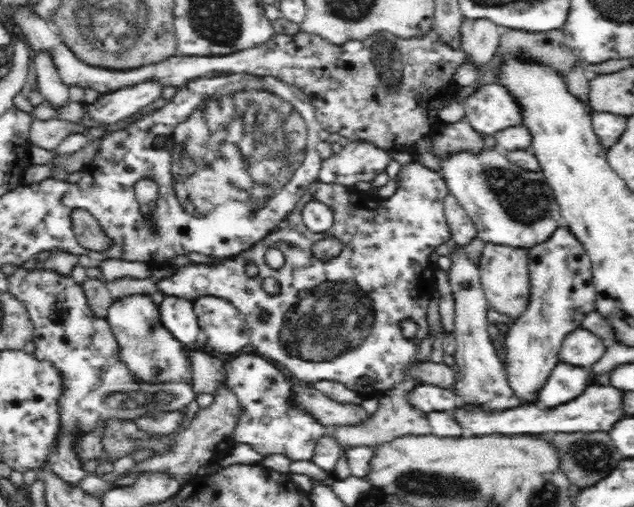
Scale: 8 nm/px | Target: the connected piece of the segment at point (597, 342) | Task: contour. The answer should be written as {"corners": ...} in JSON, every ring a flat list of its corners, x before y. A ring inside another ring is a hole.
{"corners":[[584,328,575,329,564,339,559,360,578,366,593,365,601,359,608,344,602,337]]}

